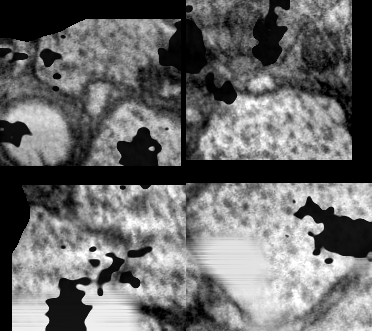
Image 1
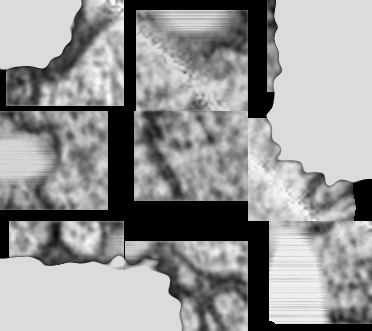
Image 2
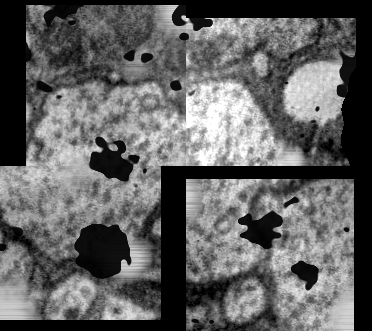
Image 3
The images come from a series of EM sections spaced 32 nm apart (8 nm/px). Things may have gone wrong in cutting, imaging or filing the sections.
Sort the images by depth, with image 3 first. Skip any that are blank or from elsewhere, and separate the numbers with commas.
3, 2, 1

